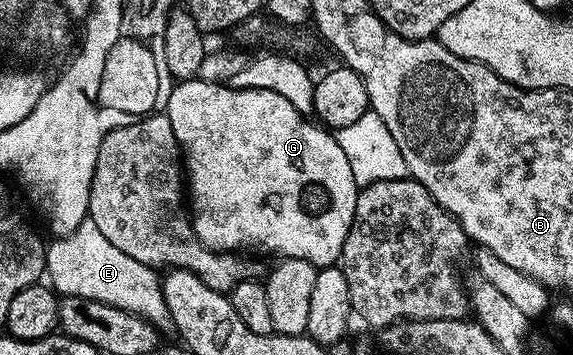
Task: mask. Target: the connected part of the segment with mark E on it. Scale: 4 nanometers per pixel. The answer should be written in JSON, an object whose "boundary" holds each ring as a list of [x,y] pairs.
{"boundary":[[[90,218],[83,220],[73,234],[52,239],[46,249],[45,276],[60,297],[84,296],[105,302],[145,318],[160,330],[170,325],[171,315],[165,306],[160,273],[147,264],[137,262],[137,258],[129,258],[129,254],[117,250],[117,246],[113,246],[113,242],[109,242],[109,238],[97,230]]]}

